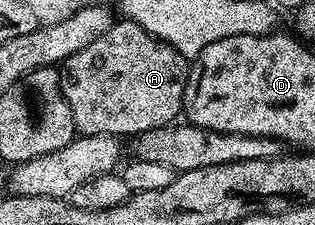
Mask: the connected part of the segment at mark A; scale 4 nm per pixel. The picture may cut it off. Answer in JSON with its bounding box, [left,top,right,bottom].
[60,19,190,139]

